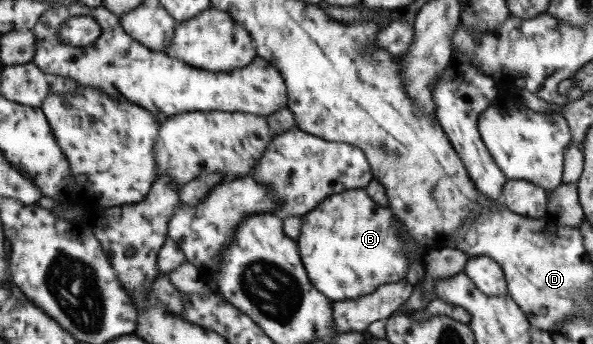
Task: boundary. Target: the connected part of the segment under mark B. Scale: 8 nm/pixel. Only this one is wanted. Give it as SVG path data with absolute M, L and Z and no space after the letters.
M364 188L328 195L301 218L300 232L296 239L298 254L309 282L327 299L333 302L355 300L373 294L381 285L405 280L410 261L406 258L406 245L401 244L398 236L400 223L388 207L378 206L367 197Z

